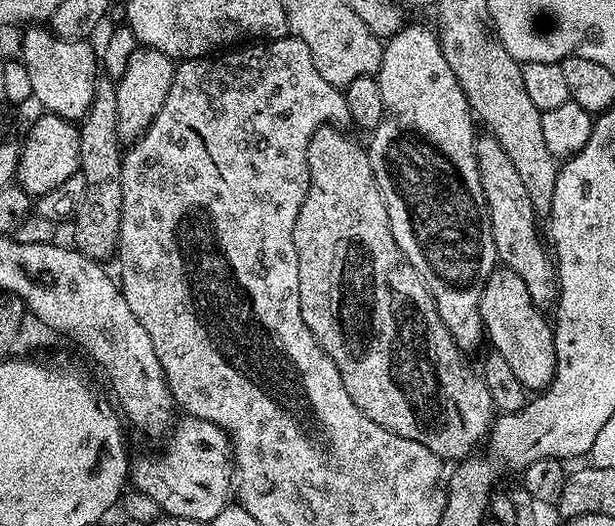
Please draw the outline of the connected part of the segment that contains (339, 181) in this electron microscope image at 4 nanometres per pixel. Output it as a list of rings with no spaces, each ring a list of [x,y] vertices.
[[[336,125],[320,127],[310,137],[308,146],[308,192],[302,201],[302,209],[298,213],[298,221],[294,221],[292,230],[294,237],[294,249],[298,253],[298,293],[300,294],[300,308],[302,309],[302,321],[306,321],[306,329],[318,341],[318,345],[334,361],[338,373],[342,377],[342,385],[346,393],[350,393],[350,401],[358,405],[370,421],[406,437],[410,441],[418,441],[418,445],[426,445],[430,453],[434,453],[439,459],[445,461],[459,461],[467,459],[469,455],[481,446],[482,441],[487,440],[489,431],[492,430],[494,408],[490,389],[484,384],[479,374],[472,372],[472,367],[467,363],[465,352],[452,340],[452,334],[446,329],[442,317],[438,317],[438,309],[434,305],[428,286],[422,281],[422,277],[410,265],[410,261],[398,249],[398,241],[394,241],[394,233],[390,229],[390,217],[386,213],[386,205],[382,193],[376,184],[374,169],[370,165],[370,157],[363,146],[359,147],[350,136]]]

